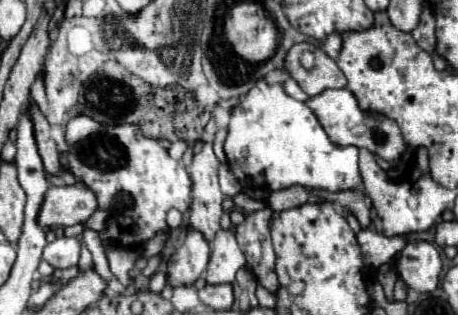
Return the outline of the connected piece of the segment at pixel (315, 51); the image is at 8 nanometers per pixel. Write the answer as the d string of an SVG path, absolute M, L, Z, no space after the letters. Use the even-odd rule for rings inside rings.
M309 42L295 44L287 52L285 70L307 96L317 96L327 88L347 86L347 80L337 62L331 60L319 46Z

